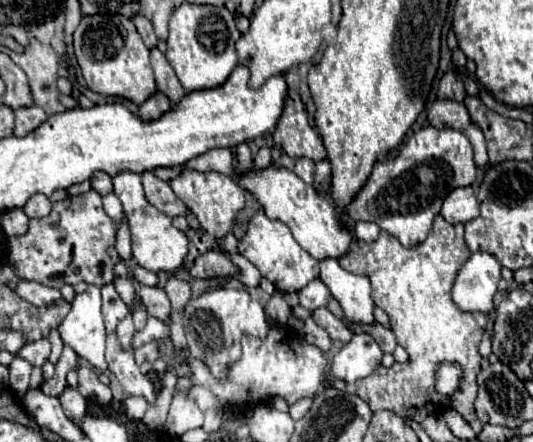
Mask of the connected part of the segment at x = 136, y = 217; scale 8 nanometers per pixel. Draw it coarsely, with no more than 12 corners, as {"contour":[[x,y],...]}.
{"contour":[[141,175],[113,177],[133,259],[175,275],[189,237],[153,207]]}

